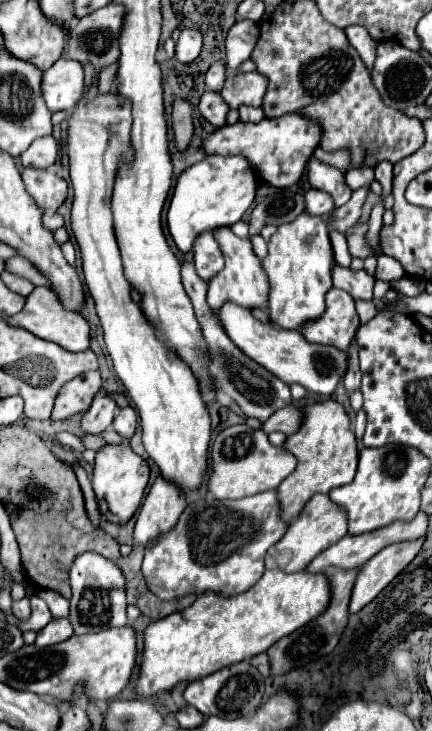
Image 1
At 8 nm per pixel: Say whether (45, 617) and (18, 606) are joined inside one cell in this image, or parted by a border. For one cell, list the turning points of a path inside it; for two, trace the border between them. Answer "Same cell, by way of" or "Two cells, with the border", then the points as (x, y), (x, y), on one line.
Two cells, with the border (13, 614), (18, 619), (21, 620), (29, 619), (29, 616), (31, 615), (30, 599)

